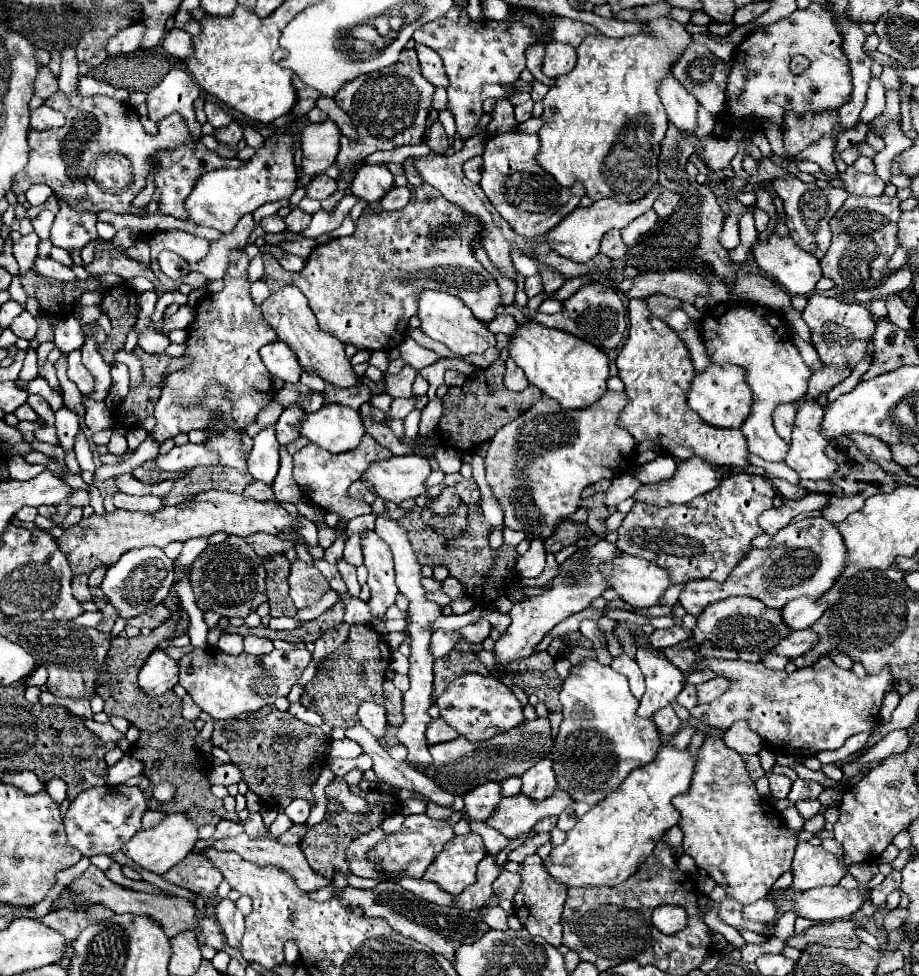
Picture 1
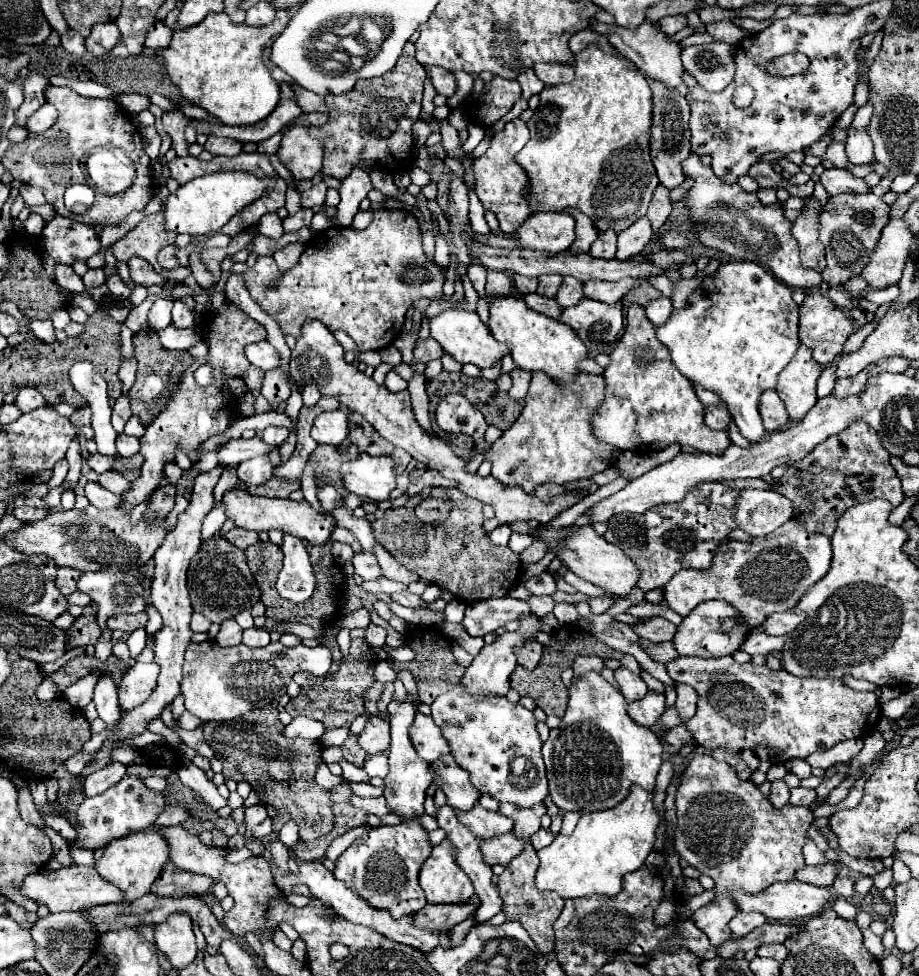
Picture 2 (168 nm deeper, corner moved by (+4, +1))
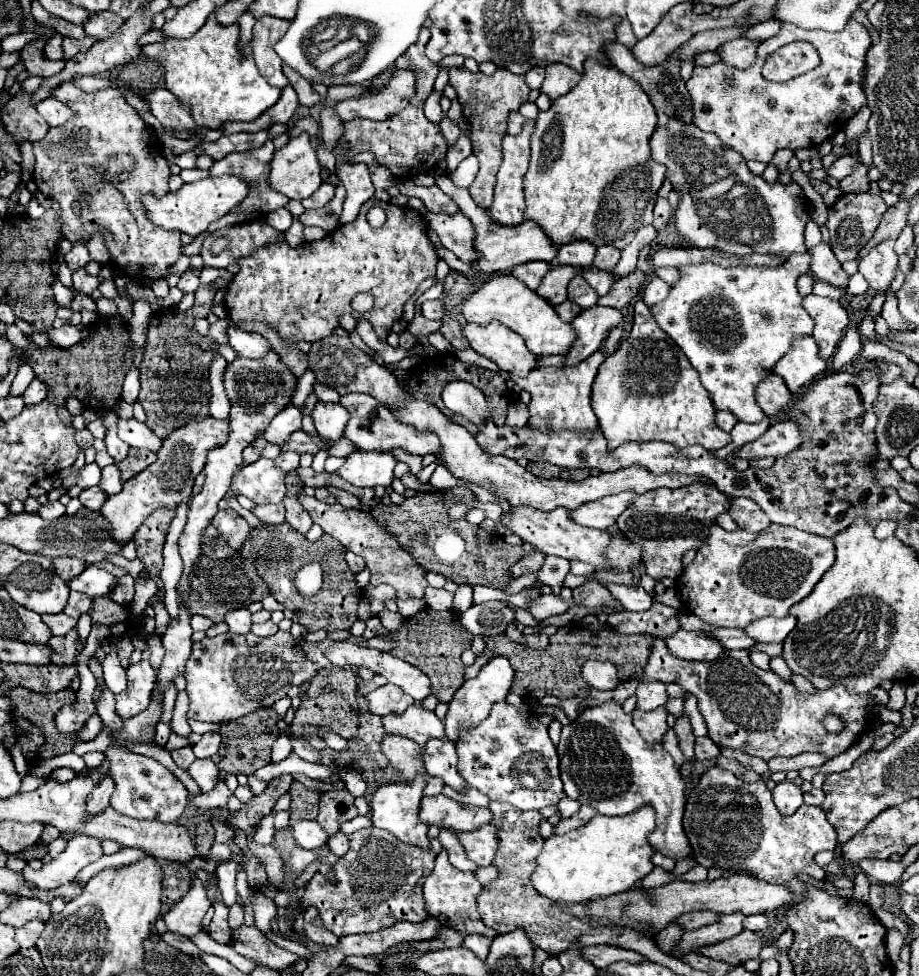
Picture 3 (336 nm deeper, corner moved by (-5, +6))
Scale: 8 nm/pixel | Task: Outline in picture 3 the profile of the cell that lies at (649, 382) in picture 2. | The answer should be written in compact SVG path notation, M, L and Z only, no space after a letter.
M641 300L635 304L635 324L629 338L599 366L591 406L609 450L625 442L653 440L663 440L677 448L701 444L705 450L719 450L731 442L731 436L715 424L715 406L709 392L701 386L697 370L689 364L681 348L657 326Z

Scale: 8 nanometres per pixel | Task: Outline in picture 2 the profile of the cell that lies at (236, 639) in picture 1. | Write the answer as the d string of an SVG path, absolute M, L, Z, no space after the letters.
M224 621L218 635L216 635L216 643L220 647L234 647L242 643L242 627L236 621Z

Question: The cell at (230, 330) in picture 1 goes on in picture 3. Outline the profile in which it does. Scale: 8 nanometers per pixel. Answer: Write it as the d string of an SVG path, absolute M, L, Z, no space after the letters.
M207 416L201 422L189 422L183 428L171 432L163 440L163 448L157 452L157 460L133 476L133 480L123 482L123 490L115 496L109 496L107 502L101 506L101 516L109 522L109 534L117 544L127 544L133 540L137 528L159 508L177 510L179 504L189 504L193 484L197 474L203 470L207 452L213 450L213 446L221 446L229 434L227 420L215 420Z

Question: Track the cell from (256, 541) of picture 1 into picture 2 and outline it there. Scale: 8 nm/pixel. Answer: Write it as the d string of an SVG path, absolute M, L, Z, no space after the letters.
M232 529L232 531L228 531L226 535L224 535L230 543L234 543L236 547L240 547L240 549L246 549L246 547L250 547L250 545L256 545L260 539L258 539L258 533L256 531L244 531L244 529Z

